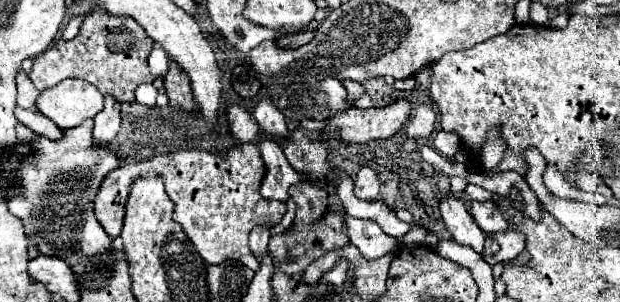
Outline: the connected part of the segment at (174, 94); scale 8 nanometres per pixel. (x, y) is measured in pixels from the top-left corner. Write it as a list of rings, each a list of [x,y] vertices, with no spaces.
[[[171,62],[169,72],[165,76],[165,90],[167,90],[167,96],[169,96],[169,106],[175,106],[183,112],[195,110],[195,102],[193,102],[193,94],[191,94],[187,74],[173,62]]]

